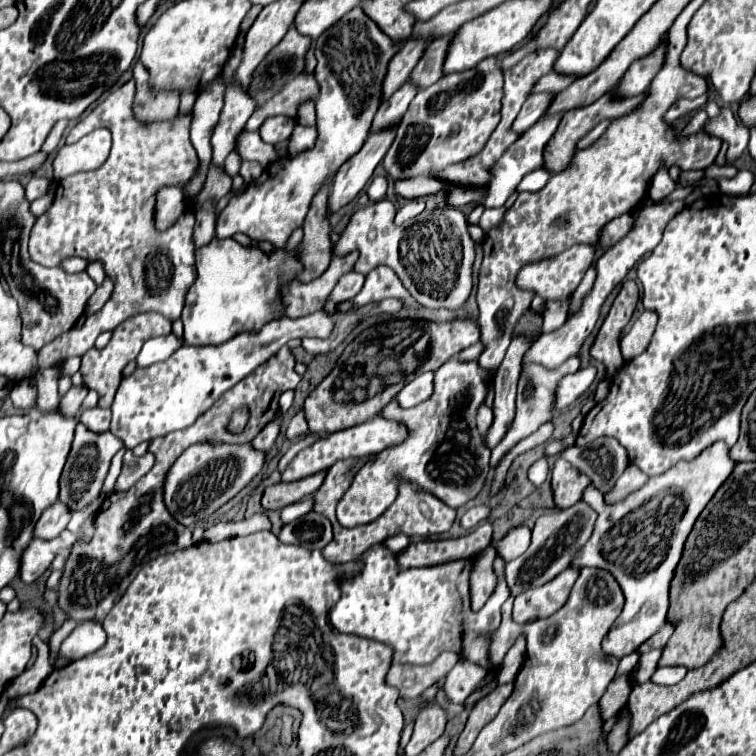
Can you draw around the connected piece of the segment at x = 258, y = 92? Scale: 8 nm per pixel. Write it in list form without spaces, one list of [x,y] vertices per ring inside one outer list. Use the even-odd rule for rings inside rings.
[[[295,26],[289,28],[285,38],[267,54],[253,74],[253,84],[249,94],[261,104],[277,94],[287,80],[295,78],[305,68],[305,52],[311,46],[311,38],[297,32]]]

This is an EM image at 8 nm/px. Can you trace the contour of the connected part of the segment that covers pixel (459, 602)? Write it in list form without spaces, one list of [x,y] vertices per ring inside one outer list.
[[[385,544],[371,546],[359,560],[363,564],[361,572],[341,582],[341,598],[329,614],[335,630],[391,644],[395,650],[393,662],[413,664],[413,660],[419,660],[415,664],[423,664],[425,660],[435,660],[443,650],[453,650],[461,658],[483,664],[487,670],[493,668],[487,660],[487,634],[501,624],[501,606],[509,598],[503,558],[495,558],[499,584],[479,612],[471,612],[469,608],[469,572],[473,560],[455,560],[433,568],[409,568],[401,572],[397,556]]]

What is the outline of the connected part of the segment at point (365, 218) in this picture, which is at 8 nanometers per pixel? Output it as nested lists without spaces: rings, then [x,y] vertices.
[[[389,200],[371,202],[365,208],[359,208],[335,242],[333,254],[345,256],[359,250],[353,270],[361,274],[367,274],[381,264],[393,268],[403,286],[425,308],[461,308],[471,292],[471,266],[475,260],[475,244],[467,232],[467,220],[461,210],[425,208],[423,214],[403,226],[395,226],[395,212],[395,204]]]

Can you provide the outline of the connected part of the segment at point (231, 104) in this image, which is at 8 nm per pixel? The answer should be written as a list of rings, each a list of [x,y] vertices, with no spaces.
[[[246,33],[242,34],[243,44],[236,41],[236,46],[223,69],[223,78],[225,86],[227,86],[227,92],[224,95],[224,106],[223,110],[221,110],[219,124],[215,126],[215,132],[211,136],[211,146],[213,146],[211,164],[219,166],[219,168],[225,166],[225,158],[233,150],[235,136],[239,134],[239,130],[243,130],[243,126],[247,124],[247,118],[257,108],[257,102],[249,94],[245,94],[233,80],[235,70],[241,63],[243,55]]]

